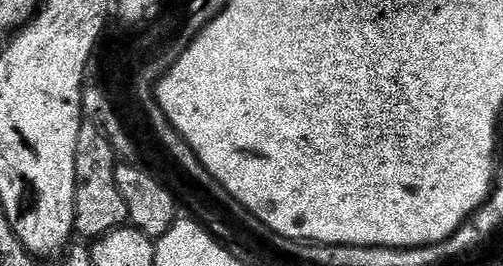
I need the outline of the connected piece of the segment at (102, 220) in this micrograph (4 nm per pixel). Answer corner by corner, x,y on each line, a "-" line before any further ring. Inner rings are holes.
83,122
76,141
76,217
74,230
79,236
97,241
109,231
130,223
128,205
116,185
116,169
120,159
115,155
109,138
94,122

